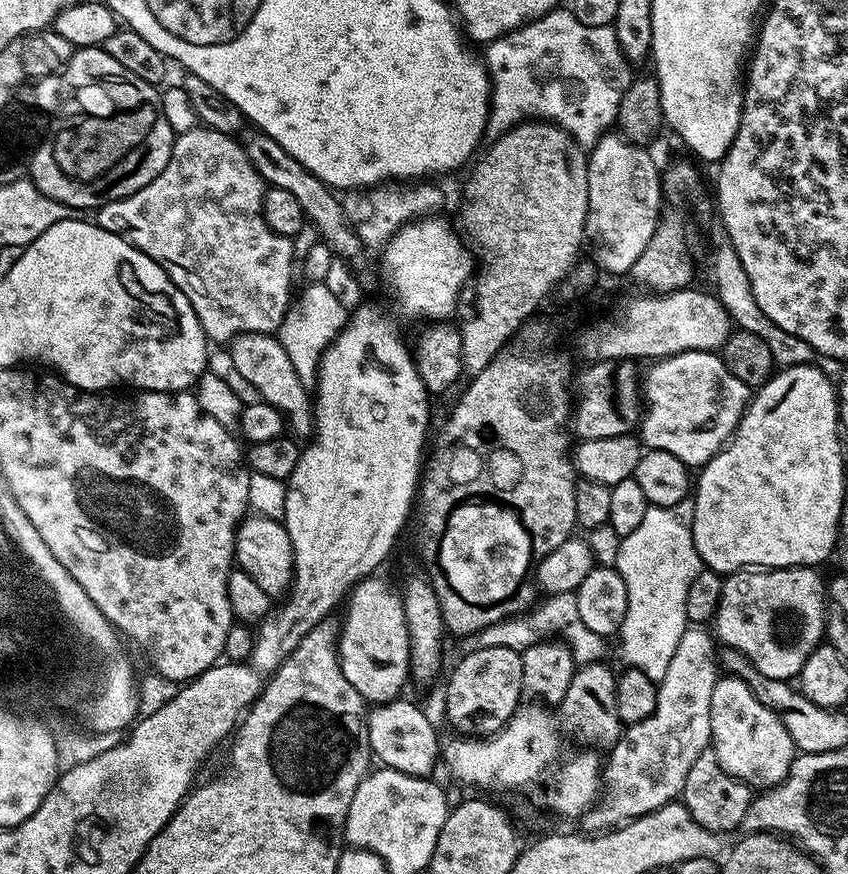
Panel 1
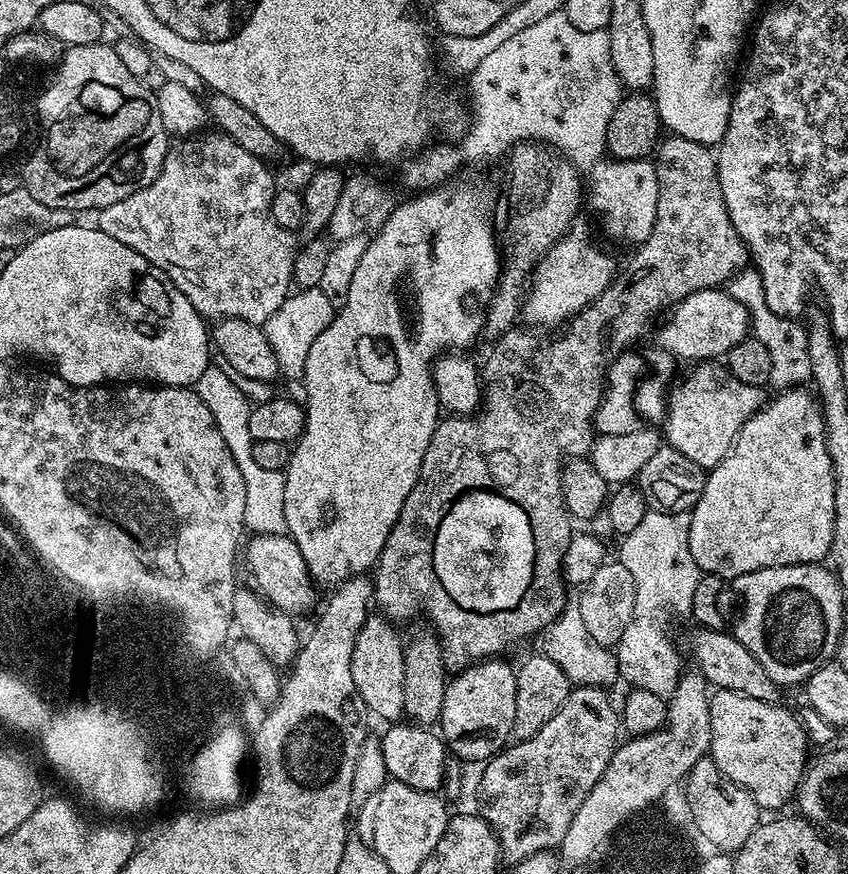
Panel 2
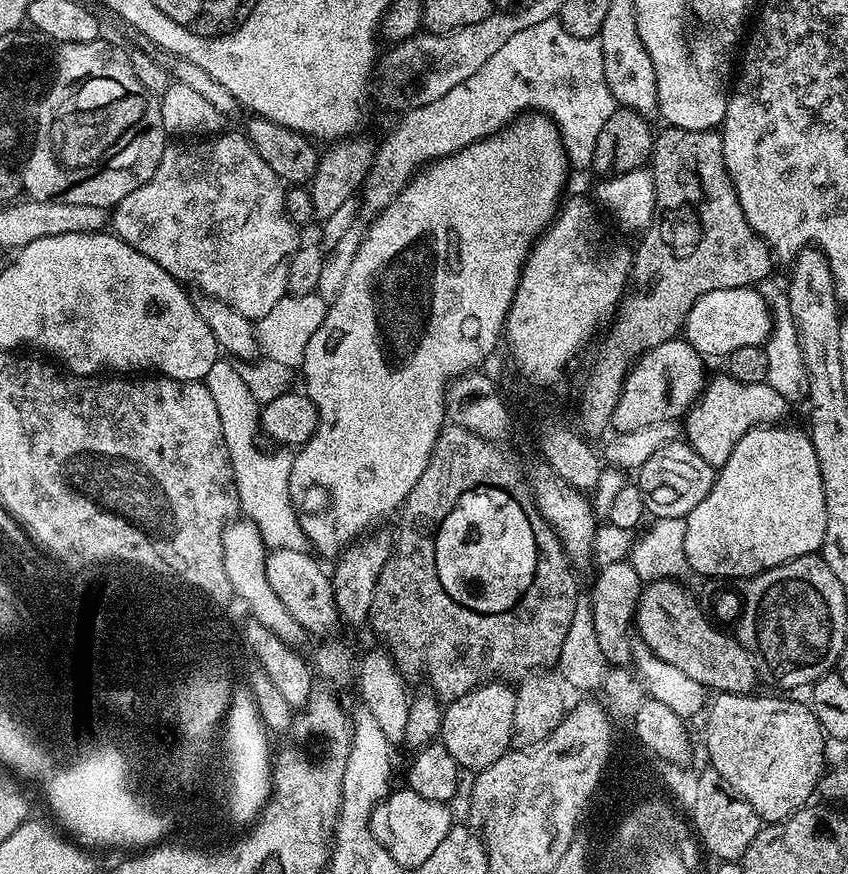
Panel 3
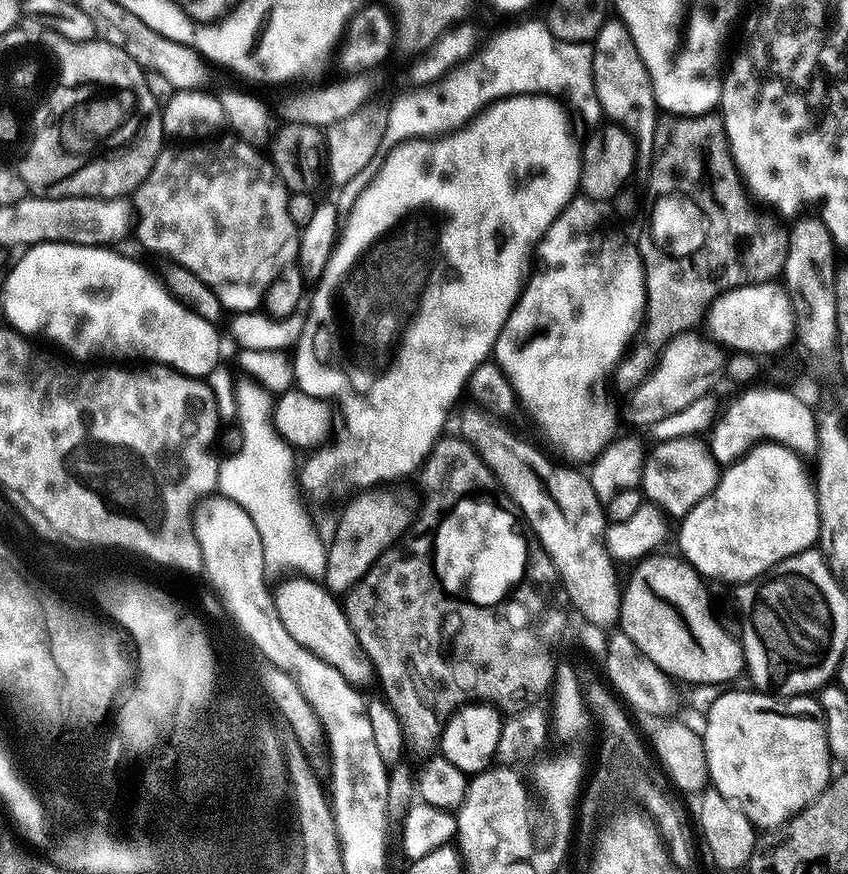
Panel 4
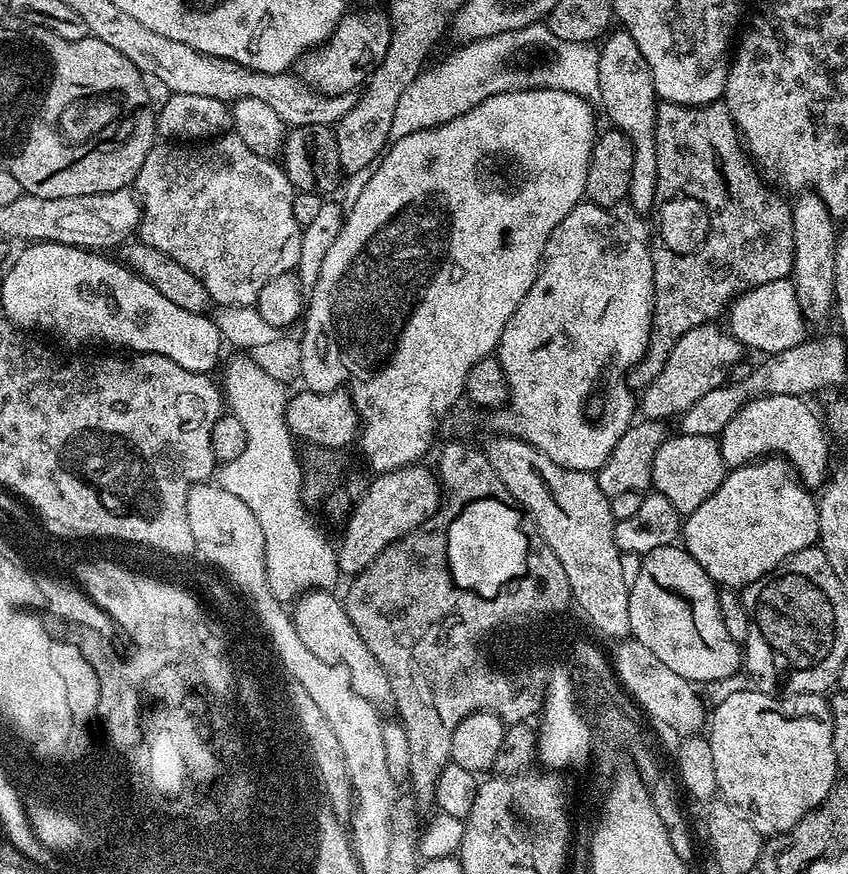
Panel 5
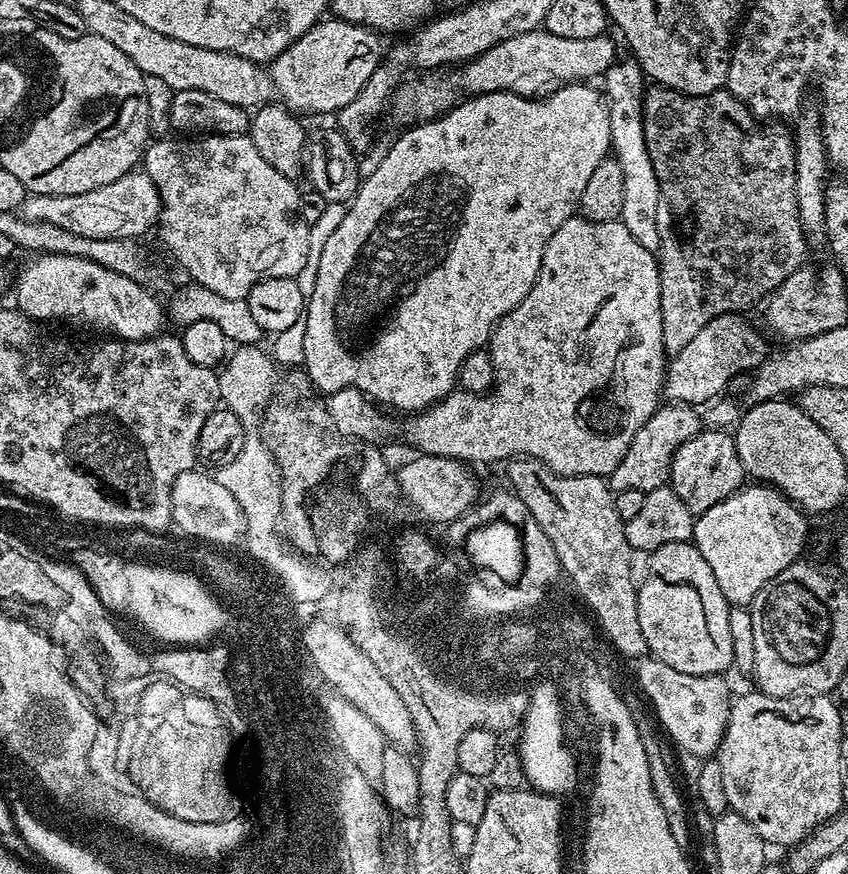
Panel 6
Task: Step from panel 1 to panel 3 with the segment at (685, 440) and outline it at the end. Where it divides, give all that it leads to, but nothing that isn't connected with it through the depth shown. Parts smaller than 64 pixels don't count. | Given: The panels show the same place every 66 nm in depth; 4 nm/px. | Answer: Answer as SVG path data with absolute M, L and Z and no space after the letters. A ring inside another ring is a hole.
M721 374L707 381L699 400L688 409L682 420L682 432L687 444L702 454L711 468L719 470L730 458L734 446L751 428L766 424L780 424L790 409L777 390L766 384L743 384L732 376Z

